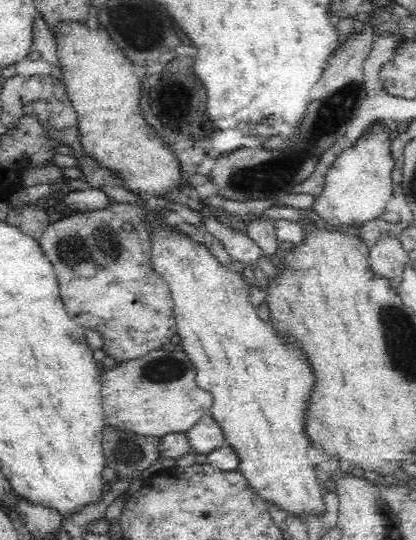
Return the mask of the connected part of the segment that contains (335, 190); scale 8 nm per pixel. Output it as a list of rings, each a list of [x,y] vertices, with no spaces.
[[[376,124],[366,138],[356,141],[354,148],[348,148],[334,161],[325,178],[322,194],[309,208],[313,218],[342,226],[362,226],[370,220],[380,220],[386,212],[386,204],[392,198],[392,158],[390,138],[386,126]]]

